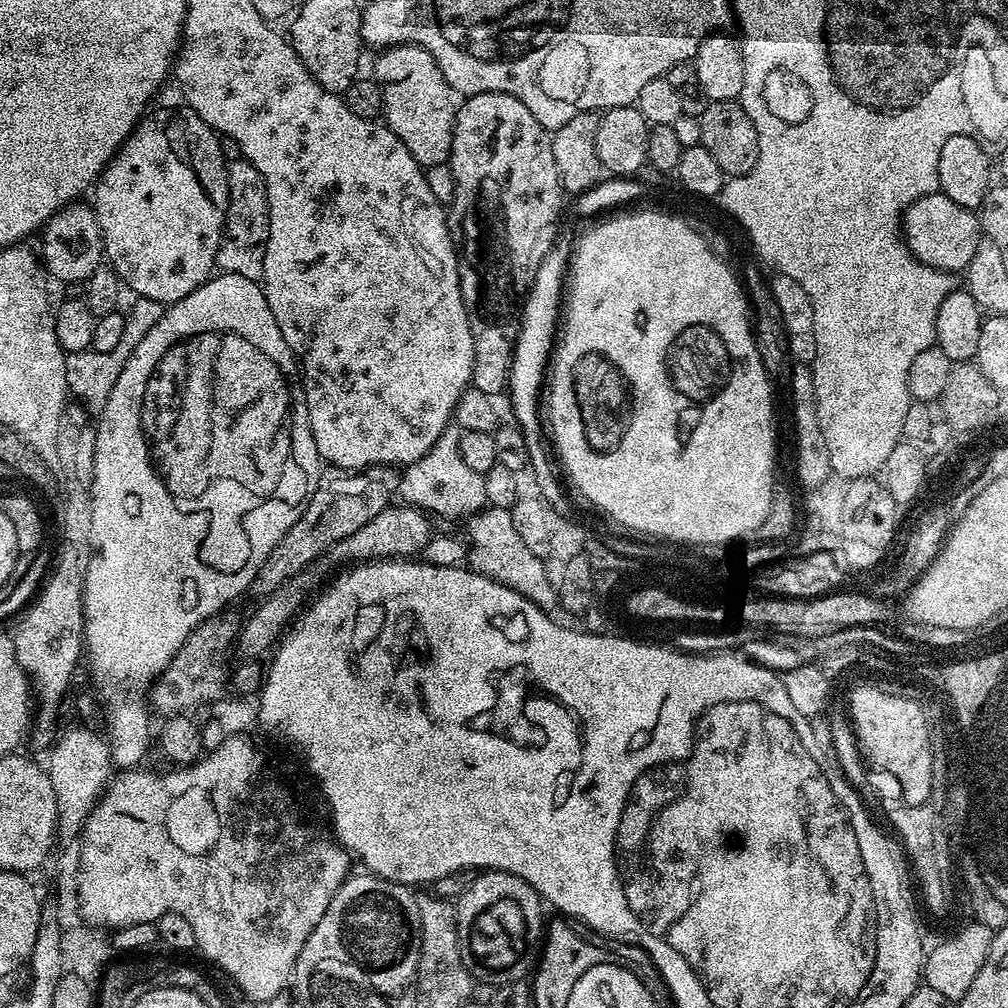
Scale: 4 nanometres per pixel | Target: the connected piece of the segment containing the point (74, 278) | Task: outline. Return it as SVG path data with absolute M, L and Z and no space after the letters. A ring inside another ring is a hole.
M73 202L59 208L59 210L49 218L47 224L42 229L44 241L38 247L39 255L42 257L43 267L47 275L56 280L62 280L65 285L86 281L95 268L101 267L102 257L104 256L104 239L102 230L98 226L95 207L84 205L84 202Z

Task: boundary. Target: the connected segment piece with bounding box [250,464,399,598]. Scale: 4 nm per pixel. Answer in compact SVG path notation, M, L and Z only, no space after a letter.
M379 464L373 468L362 468L349 471L347 468L325 467L320 474L320 483L313 490L305 504L298 522L282 534L282 542L270 550L266 562L258 570L250 589L251 595L263 598L274 594L278 586L309 567L311 560L327 553L336 545L337 540L352 536L354 530L362 530L374 514L382 514L382 510L391 505L399 491L399 471L393 465Z

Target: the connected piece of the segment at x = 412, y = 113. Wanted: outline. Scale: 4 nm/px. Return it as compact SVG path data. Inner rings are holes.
M396 44L385 48L376 60L374 79L382 86L383 123L410 150L421 168L448 163L444 153L444 84L446 78L438 70L438 62L417 44Z

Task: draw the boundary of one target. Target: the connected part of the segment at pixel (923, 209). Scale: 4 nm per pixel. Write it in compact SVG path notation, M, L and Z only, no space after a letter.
M937 190L918 198L904 211L902 235L908 248L924 264L938 268L942 272L959 273L967 269L974 250L978 250L982 239L981 217L973 209L958 206L950 197Z

